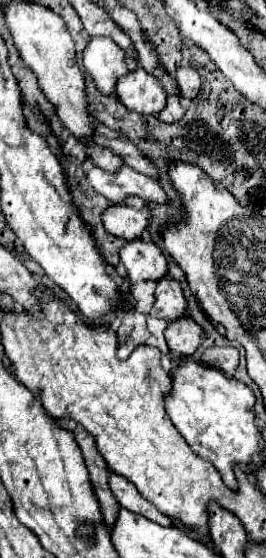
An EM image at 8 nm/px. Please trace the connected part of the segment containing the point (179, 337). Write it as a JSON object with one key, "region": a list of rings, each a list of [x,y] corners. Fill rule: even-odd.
{"region":[[[182,318],[166,328],[166,344],[170,348],[170,358],[174,362],[194,356],[194,352],[202,346],[204,340],[204,330],[192,318]]]}

